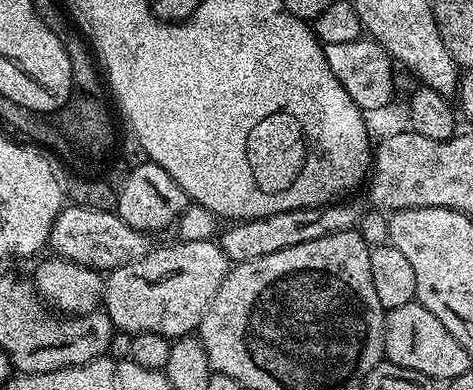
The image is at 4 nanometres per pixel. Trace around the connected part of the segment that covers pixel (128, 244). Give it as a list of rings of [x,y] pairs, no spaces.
[[[70,204],[63,207],[62,213],[58,215],[48,244],[57,255],[66,260],[92,268],[99,274],[108,274],[113,268],[128,266],[128,262],[136,262],[147,256],[152,250],[150,240],[151,237],[147,233],[128,226],[128,222],[120,219],[117,211],[101,212]]]

